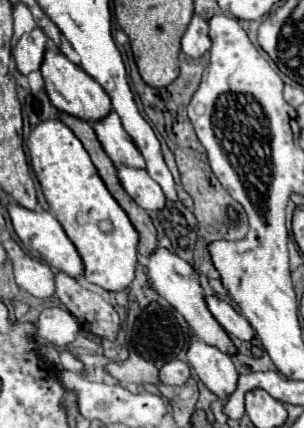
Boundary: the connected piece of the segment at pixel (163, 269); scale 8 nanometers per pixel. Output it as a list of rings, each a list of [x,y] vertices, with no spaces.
[[[156,248],[156,252],[148,258],[148,270],[150,270],[150,278],[152,278],[152,288],[166,298],[174,310],[178,310],[184,320],[190,324],[192,332],[208,346],[216,346],[220,352],[228,354],[228,356],[236,356],[238,348],[232,342],[232,338],[226,334],[226,330],[216,322],[216,318],[210,314],[208,306],[206,306],[206,298],[204,298],[204,290],[200,286],[200,276],[198,272],[184,262],[178,254],[166,250],[166,248]]]

